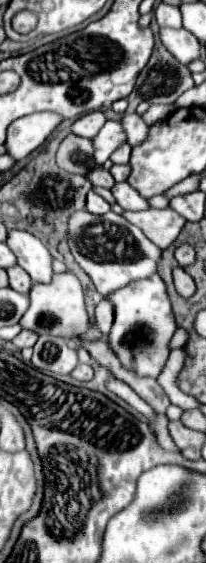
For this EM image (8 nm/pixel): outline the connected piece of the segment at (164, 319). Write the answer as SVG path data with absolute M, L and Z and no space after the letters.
M158 275L138 279L134 283L128 283L126 287L120 287L118 291L112 291L104 299L108 299L114 307L110 345L116 357L124 363L124 367L136 371L138 375L158 377L170 355L168 341L176 331L176 321L172 315L172 305L164 281Z

